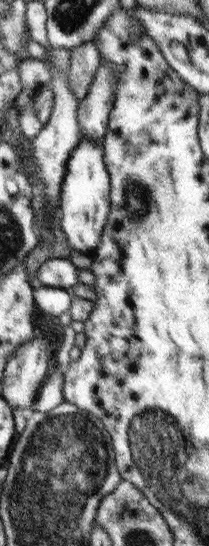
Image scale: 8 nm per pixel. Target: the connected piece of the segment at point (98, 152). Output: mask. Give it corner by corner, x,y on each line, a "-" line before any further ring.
81,134
77,146
71,151
65,166
65,177
61,183
60,215
61,230
65,233
71,250
89,255
101,243
101,233
107,224
110,208
110,178
105,159
103,141

